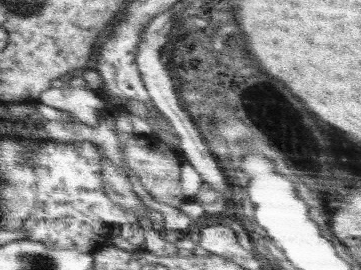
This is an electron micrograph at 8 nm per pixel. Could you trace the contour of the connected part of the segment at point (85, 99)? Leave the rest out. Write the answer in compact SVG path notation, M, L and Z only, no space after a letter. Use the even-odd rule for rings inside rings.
M69 84L61 88L49 87L39 95L39 102L67 111L85 126L97 126L104 108L104 99L87 85L77 88Z

